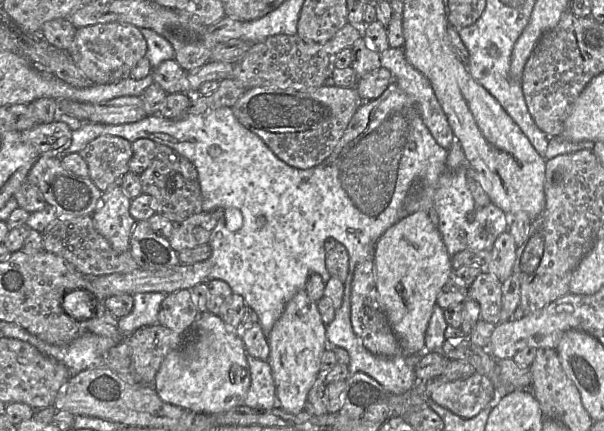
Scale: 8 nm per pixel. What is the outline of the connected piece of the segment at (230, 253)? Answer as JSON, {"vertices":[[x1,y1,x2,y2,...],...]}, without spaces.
{"vertices":[[403,47,389,48,380,54,380,58,381,66,391,72,392,82,378,98,363,101,332,153,323,162,309,169,292,167,279,159,259,136,238,122,230,107,221,107,181,120,167,119,157,114,133,123,111,125,82,124,74,117,62,114,56,106,55,121,66,123,72,130,70,146,57,157,62,159,66,154,79,153,93,139,111,135,122,137,131,143,141,138,150,139,157,145,169,146,188,159,198,172,203,211,234,208,242,218,242,225,236,231,226,228,224,216,217,222,209,241,212,269,208,280,222,280,230,286,234,294,242,296,246,305,256,314,266,336,284,312,287,303,305,289,306,281,312,273,318,273,324,284,330,279,324,245,328,238,333,237,347,249,349,268,343,282,342,305,335,311,334,320,326,325,328,345,348,352,350,375,363,372,387,391,404,394,418,385,414,371,421,355,401,352,392,357,378,356,363,346,353,331,350,318,351,288,357,265,367,259,374,259,376,243,385,231,417,211,428,213,432,208,436,210,436,226,451,258,463,250,491,251,496,239,508,231,510,218,494,204,477,206,467,185,465,168,456,171,448,168,448,149,455,140,453,131,431,83,407,61]]}

